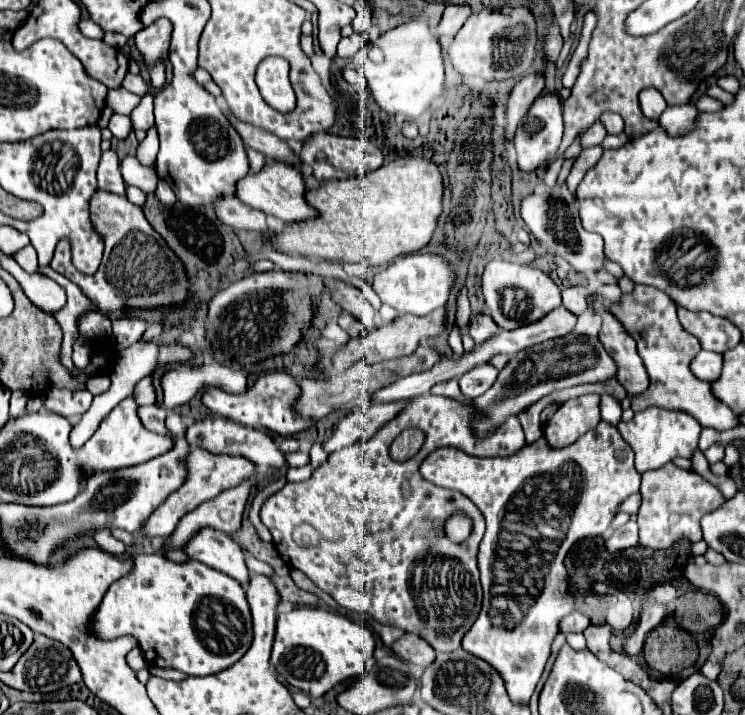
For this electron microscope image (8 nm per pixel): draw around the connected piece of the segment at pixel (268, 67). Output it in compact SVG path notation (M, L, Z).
M269 56L257 68L259 92L263 100L277 112L283 112L283 108L295 108L297 98L290 82L289 71L289 62L279 56Z

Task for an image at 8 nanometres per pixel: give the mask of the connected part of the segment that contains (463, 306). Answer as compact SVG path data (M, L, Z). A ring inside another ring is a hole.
M463 288L463 292L457 298L457 326L459 326L461 336L469 330L469 322L471 322L471 308L467 300L467 290Z

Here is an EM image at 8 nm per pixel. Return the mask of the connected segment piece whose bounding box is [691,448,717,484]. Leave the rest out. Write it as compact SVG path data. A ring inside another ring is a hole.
M697 448L695 452L693 452L695 456L691 456L691 464L693 464L693 470L695 472L699 472L703 478L707 478L709 482L713 482L713 484L717 484L717 476L709 470L709 462L707 462L707 458L705 458L705 454Z

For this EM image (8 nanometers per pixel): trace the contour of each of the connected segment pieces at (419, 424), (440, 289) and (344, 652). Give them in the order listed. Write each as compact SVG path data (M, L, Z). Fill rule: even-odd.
M419 396L415 398L393 422L385 424L369 442L353 444L339 452L333 452L329 460L319 466L313 476L305 482L293 484L287 482L275 496L269 496L261 506L261 522L269 528L275 548L279 550L281 558L287 566L301 570L315 586L325 590L333 600L353 612L369 614L381 624L397 626L405 632L413 632L425 638L435 650L453 652L461 646L461 638L473 626L481 610L481 582L477 570L477 548L485 534L485 518L479 508L467 500L461 492L439 488L423 476L419 476L419 464L423 456L431 450L441 446L455 446L471 456L511 456L525 446L525 434L517 418L507 420L499 430L495 430L487 438L477 438L469 424L475 420L475 410L467 408L451 398L443 396ZM405 428L419 428L425 432L425 442L421 450L405 460L397 462L389 456L391 442L405 430ZM455 508L463 508L473 520L475 530L465 544L447 544L447 536L443 536L441 524L451 516L449 512ZM311 526L319 532L319 542L315 546L305 546L295 542L293 528Z
M407 254L399 256L387 270L375 274L373 278L373 290L379 294L379 298L393 306L399 314L415 314L425 316L427 312L433 312L439 306L445 306L449 300L449 292L455 286L455 270L449 264L449 260L435 256L435 254Z
M303 606L277 616L271 664L289 686L303 690L311 698L321 698L337 684L359 678L373 650L375 638L369 627L323 608Z

